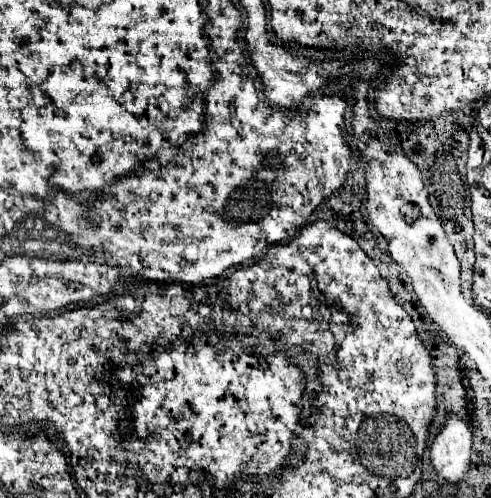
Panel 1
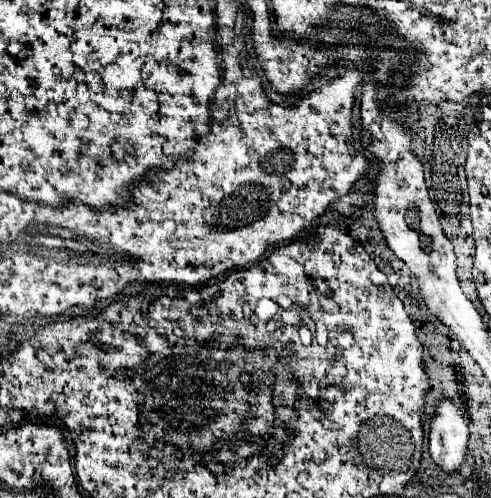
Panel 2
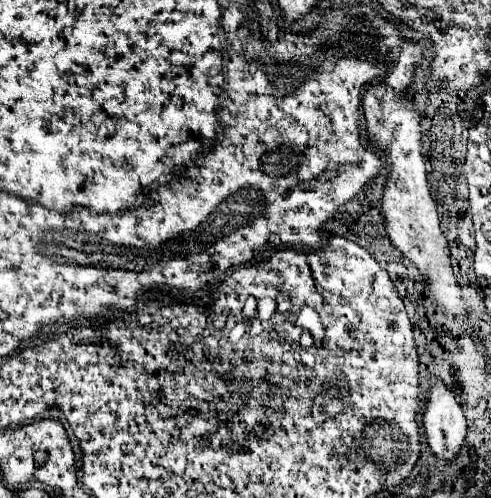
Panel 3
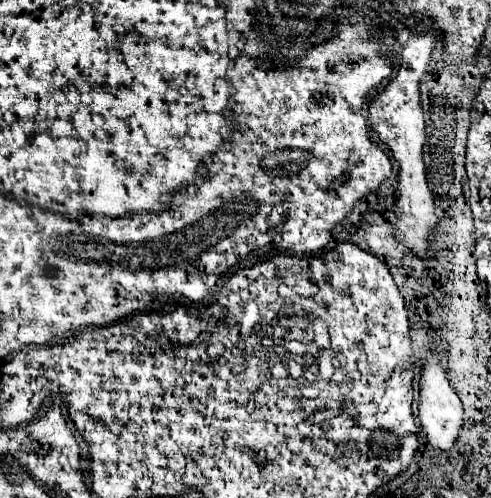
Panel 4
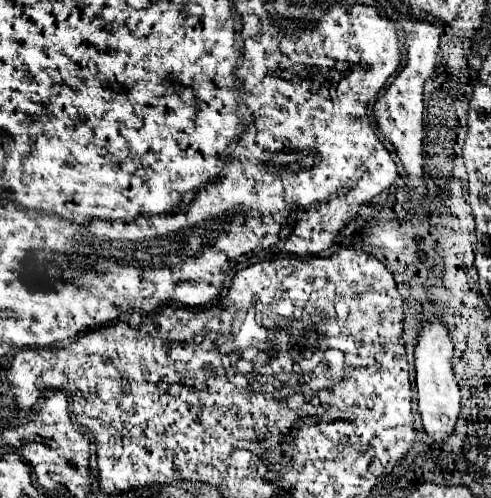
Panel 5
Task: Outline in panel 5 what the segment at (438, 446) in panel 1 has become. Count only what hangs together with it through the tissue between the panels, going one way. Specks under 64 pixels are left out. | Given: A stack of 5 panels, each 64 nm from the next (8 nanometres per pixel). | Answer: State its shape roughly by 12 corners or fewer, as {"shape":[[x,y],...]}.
{"shape":[[424,322],[414,350],[424,430],[446,440],[460,416],[452,340]]}

